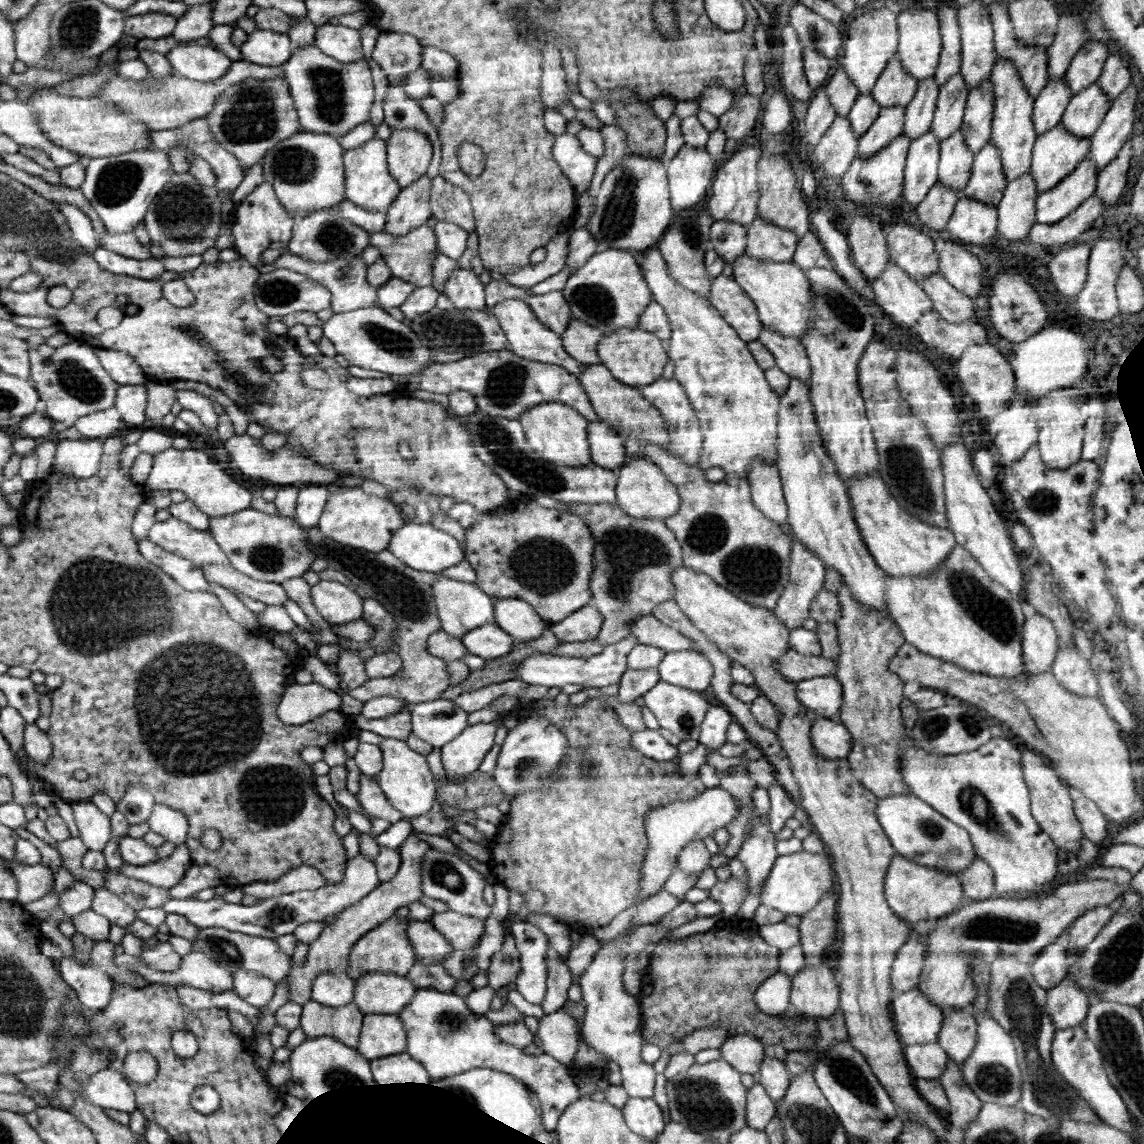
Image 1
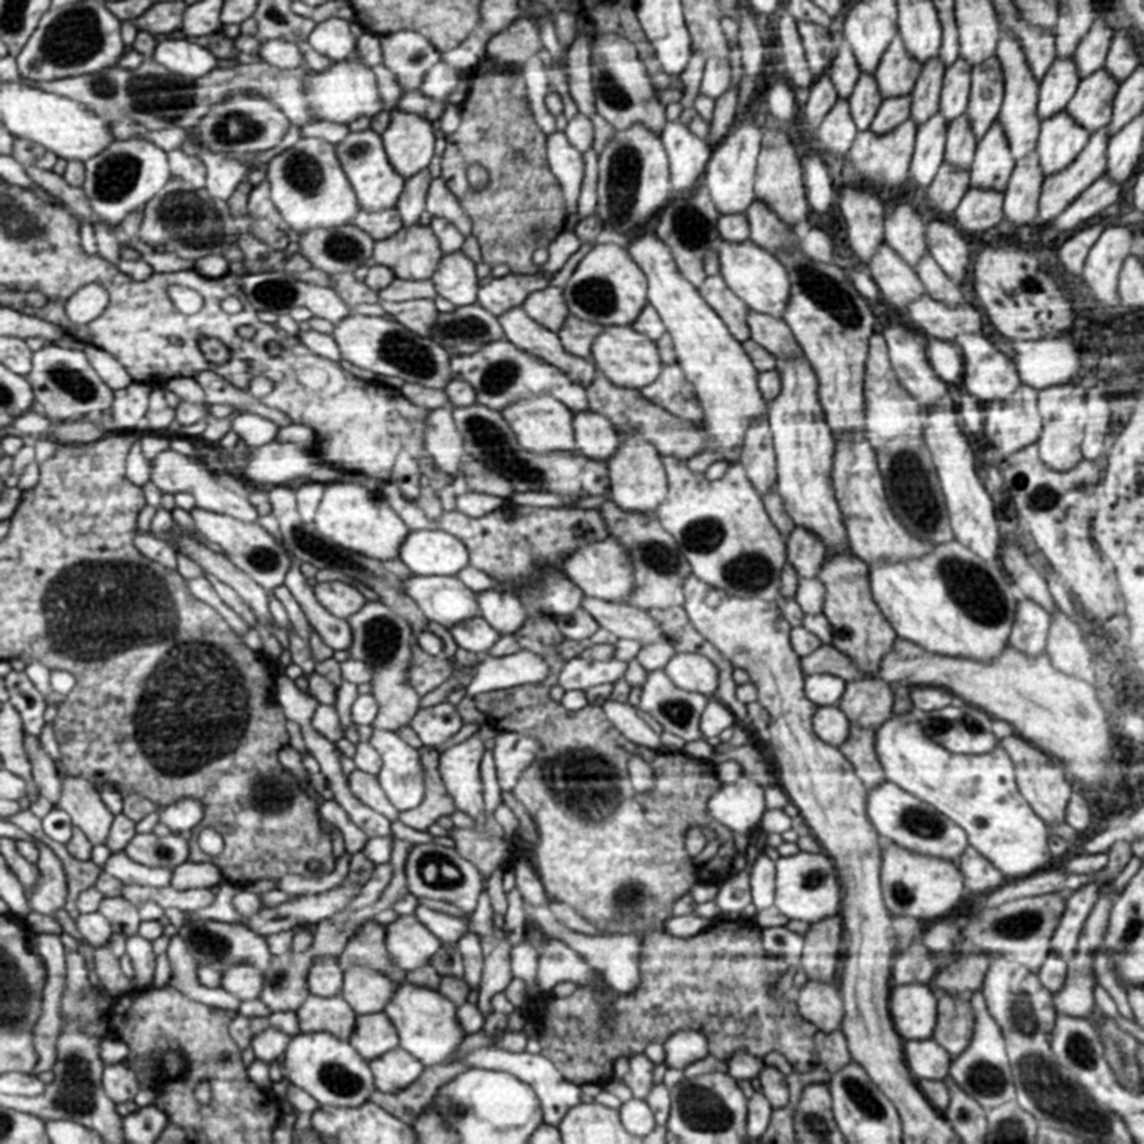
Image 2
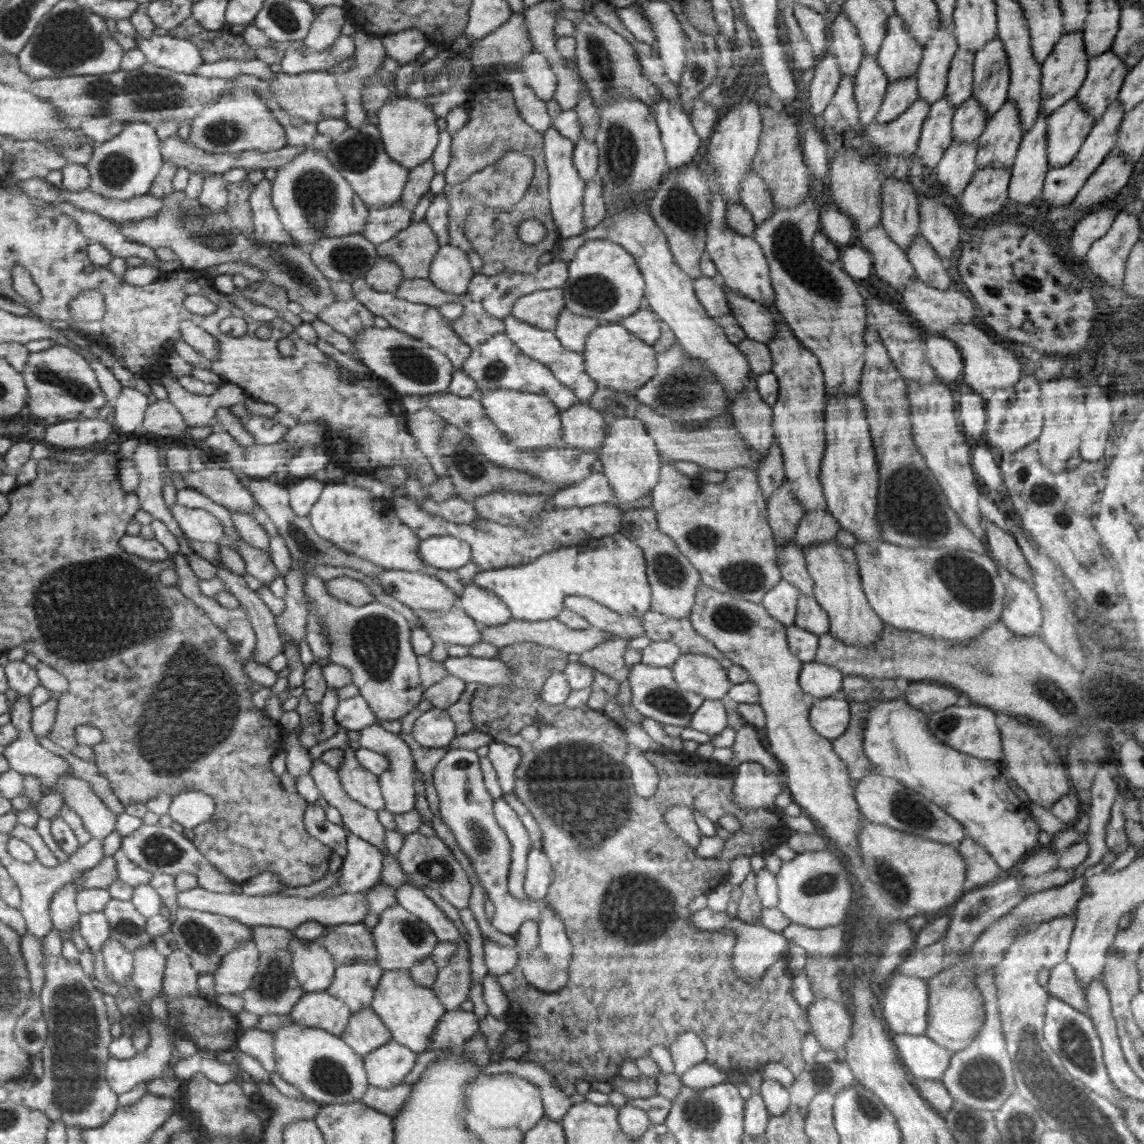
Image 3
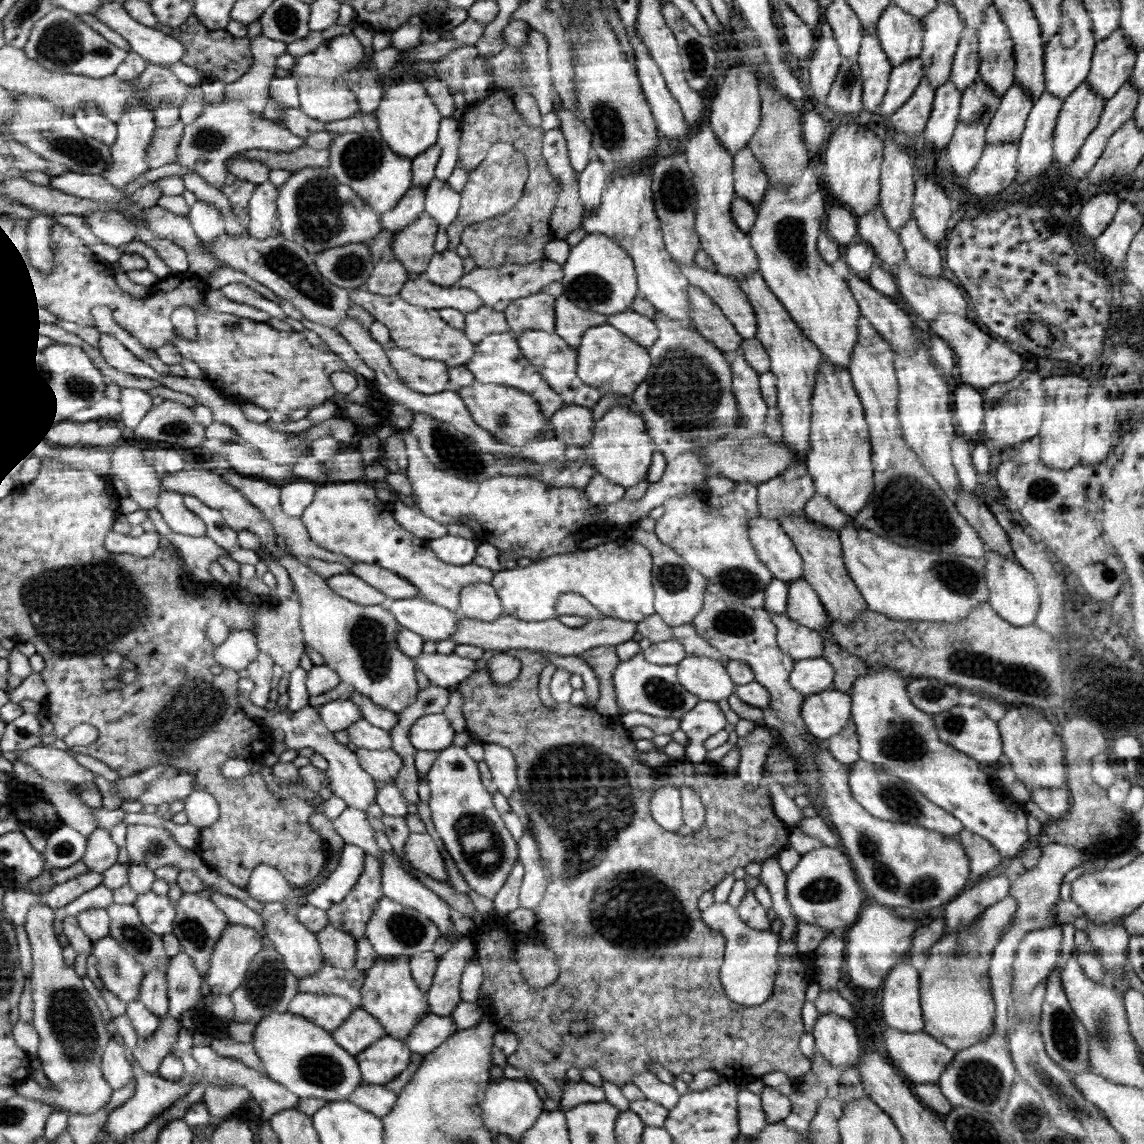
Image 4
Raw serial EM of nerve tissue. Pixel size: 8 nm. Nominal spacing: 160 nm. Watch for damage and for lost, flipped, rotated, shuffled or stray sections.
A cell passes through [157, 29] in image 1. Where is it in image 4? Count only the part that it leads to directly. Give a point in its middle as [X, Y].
[173, 9]

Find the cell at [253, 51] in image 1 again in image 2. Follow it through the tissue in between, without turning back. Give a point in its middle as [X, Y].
[282, 54]

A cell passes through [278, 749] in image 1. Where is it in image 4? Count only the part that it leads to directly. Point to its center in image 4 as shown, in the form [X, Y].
[37, 569]

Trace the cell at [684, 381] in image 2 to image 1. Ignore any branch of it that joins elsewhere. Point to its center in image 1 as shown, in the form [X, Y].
[687, 439]

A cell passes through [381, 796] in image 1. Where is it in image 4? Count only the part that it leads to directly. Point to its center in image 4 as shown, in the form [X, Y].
[349, 780]

